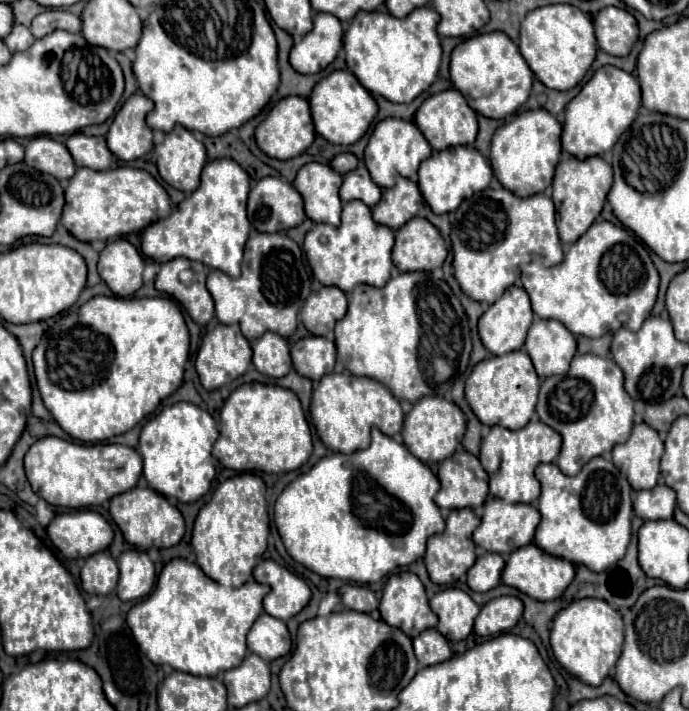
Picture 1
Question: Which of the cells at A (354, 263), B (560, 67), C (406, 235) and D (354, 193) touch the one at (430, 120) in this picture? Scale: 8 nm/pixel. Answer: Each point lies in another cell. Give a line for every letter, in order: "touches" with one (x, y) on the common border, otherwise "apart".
A: apart
B: apart
C: apart
D: apart

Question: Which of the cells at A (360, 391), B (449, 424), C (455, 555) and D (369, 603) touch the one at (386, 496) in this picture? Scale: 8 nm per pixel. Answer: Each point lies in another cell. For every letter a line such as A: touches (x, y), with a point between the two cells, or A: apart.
A: touches (367, 446)
B: touches (413, 454)
C: touches (433, 534)
D: touches (356, 583)

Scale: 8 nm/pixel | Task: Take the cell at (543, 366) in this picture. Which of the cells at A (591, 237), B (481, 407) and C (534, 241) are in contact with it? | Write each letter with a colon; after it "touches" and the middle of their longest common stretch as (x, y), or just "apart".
A: touches (558, 321)
B: touches (532, 364)
C: apart

